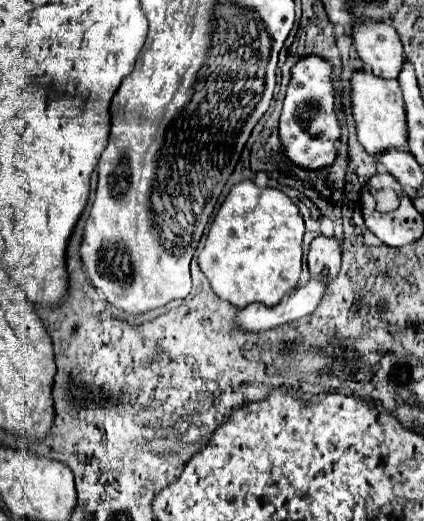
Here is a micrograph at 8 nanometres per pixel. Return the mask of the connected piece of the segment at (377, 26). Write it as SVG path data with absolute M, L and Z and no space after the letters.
M372 20L370 26L354 24L352 44L370 72L382 78L398 78L406 54L396 30L388 22Z

